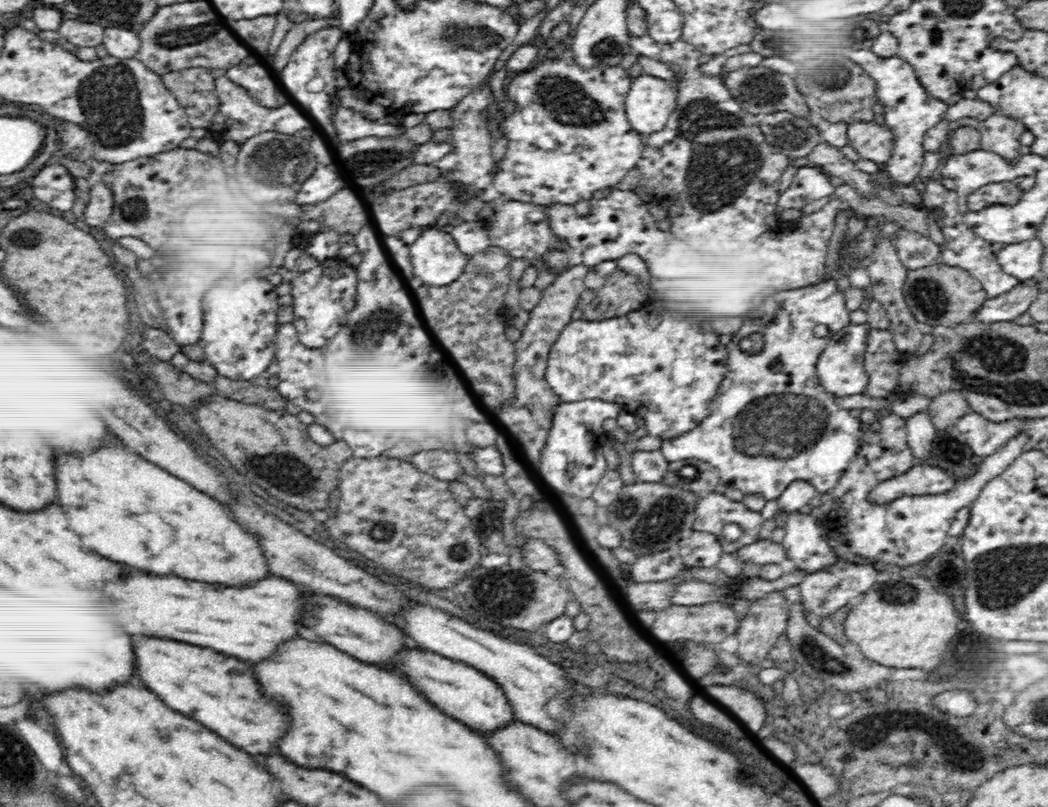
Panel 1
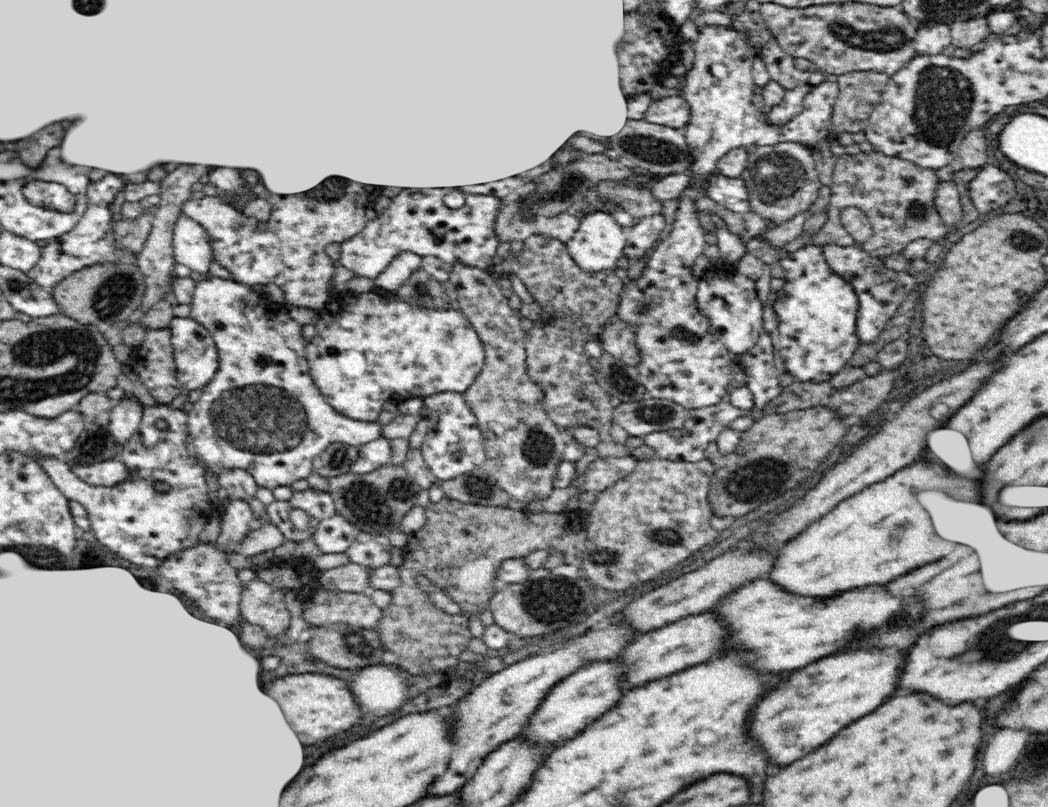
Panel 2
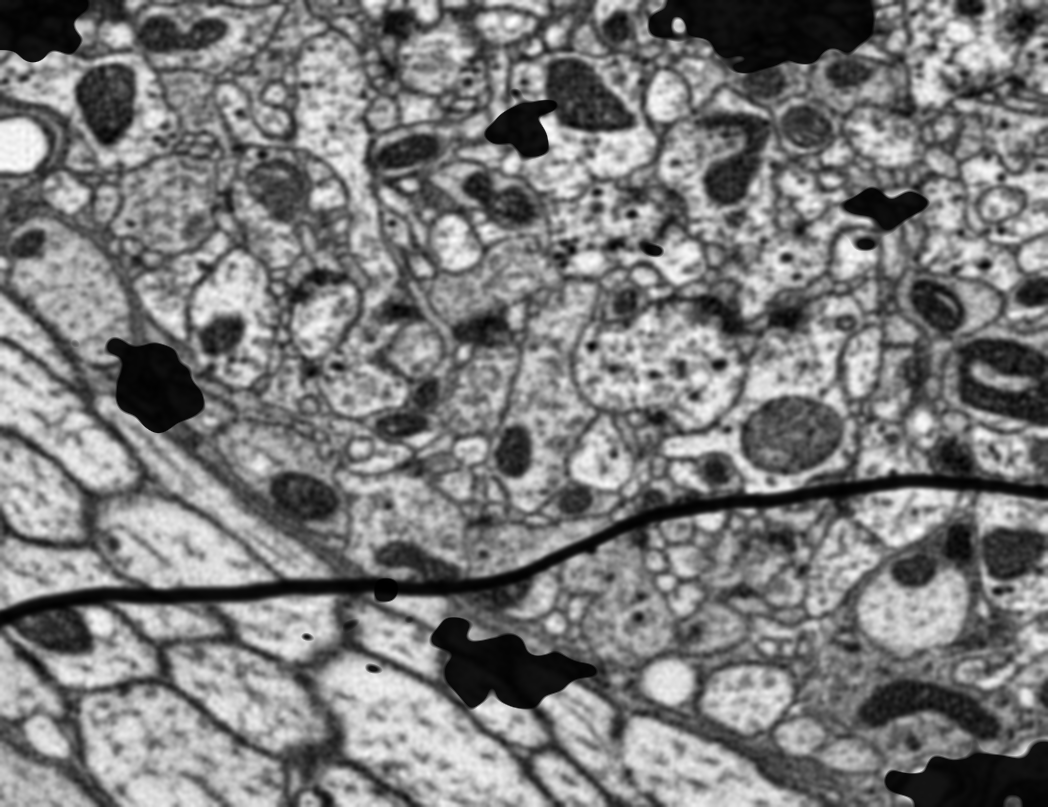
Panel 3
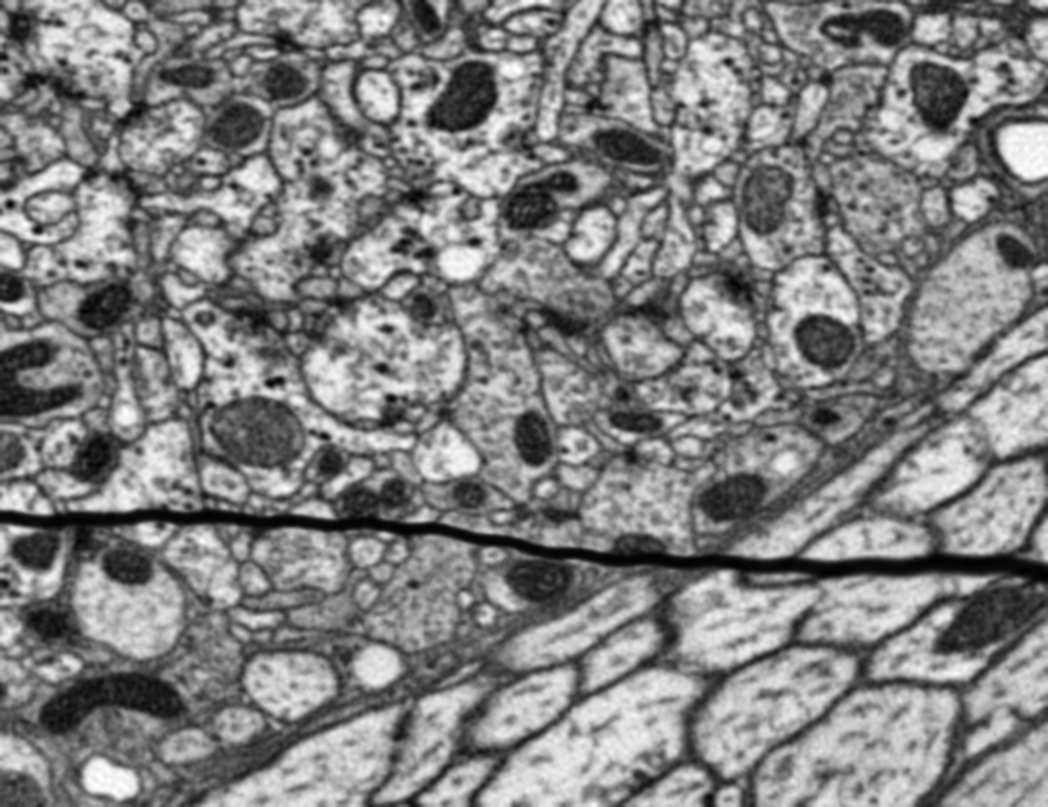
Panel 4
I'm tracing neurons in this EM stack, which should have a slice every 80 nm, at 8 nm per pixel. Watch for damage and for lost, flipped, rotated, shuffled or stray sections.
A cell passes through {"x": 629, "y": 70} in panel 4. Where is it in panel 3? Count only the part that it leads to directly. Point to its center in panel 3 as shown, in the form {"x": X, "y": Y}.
{"x": 414, "y": 109}

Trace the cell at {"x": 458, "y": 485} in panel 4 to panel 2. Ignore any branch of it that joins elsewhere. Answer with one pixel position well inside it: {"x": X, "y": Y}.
{"x": 478, "y": 488}

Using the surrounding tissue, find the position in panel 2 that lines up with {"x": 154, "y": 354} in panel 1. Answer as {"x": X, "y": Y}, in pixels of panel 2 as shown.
{"x": 901, "y": 360}

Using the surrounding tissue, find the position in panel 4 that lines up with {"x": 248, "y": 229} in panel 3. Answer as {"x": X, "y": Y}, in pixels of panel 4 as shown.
{"x": 799, "y": 232}

